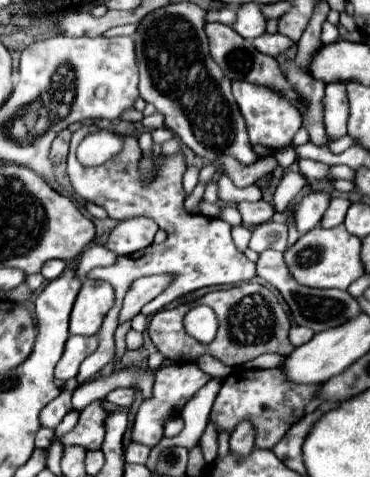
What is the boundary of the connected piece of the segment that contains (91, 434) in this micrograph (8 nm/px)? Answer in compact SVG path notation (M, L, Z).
M92 401L80 411L76 427L66 433L60 441L64 445L82 445L86 449L100 449L106 437L106 419L108 411L102 407L102 401Z

